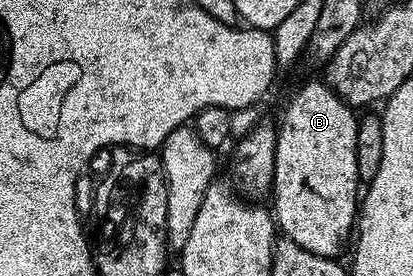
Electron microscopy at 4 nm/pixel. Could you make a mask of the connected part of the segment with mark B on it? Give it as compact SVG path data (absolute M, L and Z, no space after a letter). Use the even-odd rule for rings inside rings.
M324 81L305 83L285 103L281 123L276 124L275 173L271 192L271 211L276 226L284 238L303 245L316 255L328 259L340 256L340 251L350 242L355 231L355 220L359 214L359 180L355 165L355 137L359 122L354 108L344 101Z

